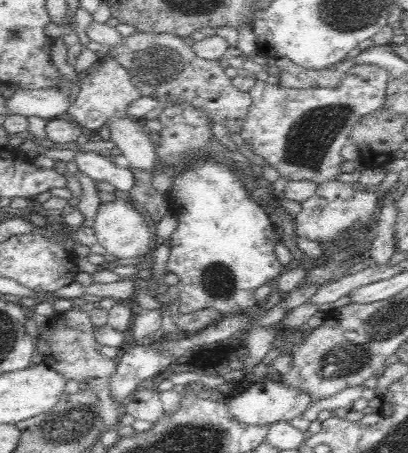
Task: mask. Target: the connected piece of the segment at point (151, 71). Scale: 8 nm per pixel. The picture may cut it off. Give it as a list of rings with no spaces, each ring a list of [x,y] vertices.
[[[138,33],[130,35],[110,51],[130,73],[133,85],[144,97],[158,100],[159,105],[181,100],[210,113],[212,121],[224,126],[227,133],[241,134],[252,106],[249,93],[238,90],[216,60],[200,58],[182,37],[170,33]]]

